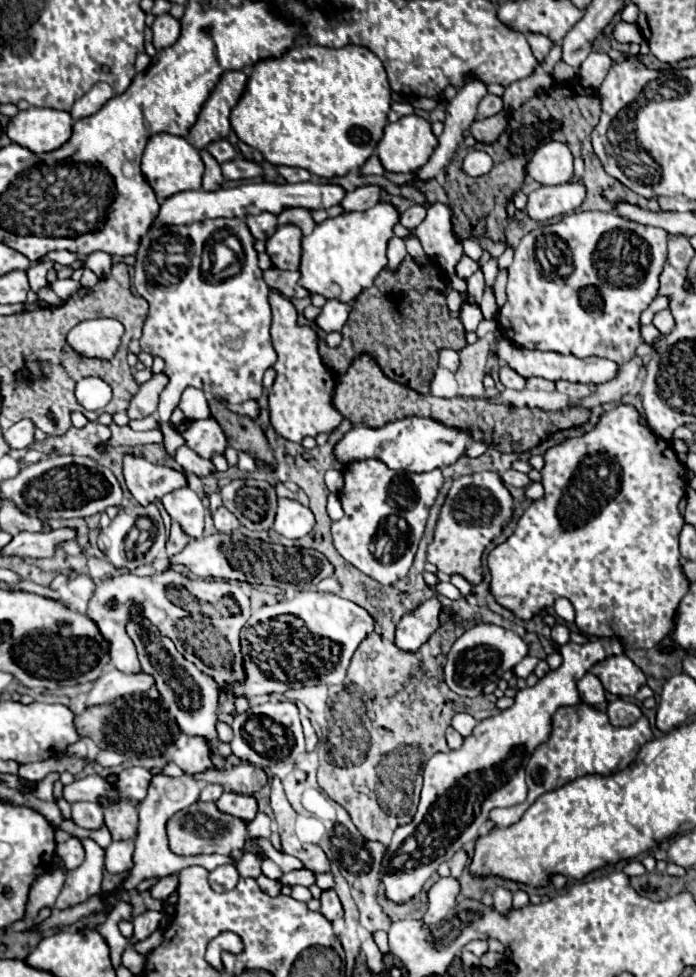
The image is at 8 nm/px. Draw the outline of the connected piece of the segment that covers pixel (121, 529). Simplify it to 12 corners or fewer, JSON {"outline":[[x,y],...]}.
{"outline":[[154,504],[120,508],[100,530],[98,548],[118,568],[130,566],[124,550],[138,516],[158,514]]}

